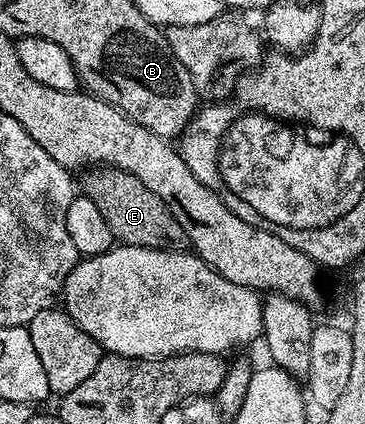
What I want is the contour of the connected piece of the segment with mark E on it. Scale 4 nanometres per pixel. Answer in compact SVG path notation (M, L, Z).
M93 167L82 172L80 177L80 192L99 207L103 219L107 219L107 227L111 227L114 242L148 249L181 251L186 248L185 232L179 227L175 215L171 215L163 199L159 199L155 191L147 191L135 175L112 167Z

